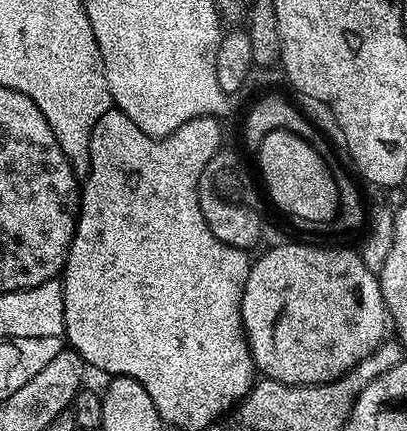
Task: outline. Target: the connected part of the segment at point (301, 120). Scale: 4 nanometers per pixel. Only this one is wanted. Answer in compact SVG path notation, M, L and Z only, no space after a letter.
M263 96L251 109L247 112L247 117L243 120L243 144L251 150L257 150L261 146L261 142L265 138L265 134L269 134L278 128L285 129L286 132L297 134L305 142L309 142L309 146L313 146L313 150L317 150L319 158L325 162L329 175L333 178L333 182L337 184L335 191L339 200L337 209L337 221L343 228L355 228L363 220L363 196L359 193L359 188L355 185L356 177L343 169L344 157L335 153L335 148L331 145L331 140L319 128L311 125L311 120L298 108L295 104L290 104L283 96Z

